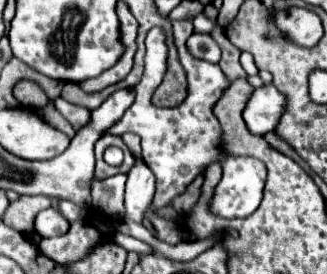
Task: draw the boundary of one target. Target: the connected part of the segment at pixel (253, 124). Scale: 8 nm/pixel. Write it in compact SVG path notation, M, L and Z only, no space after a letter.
M272 84L256 88L244 110L244 122L252 134L266 134L274 130L286 112L286 96Z

